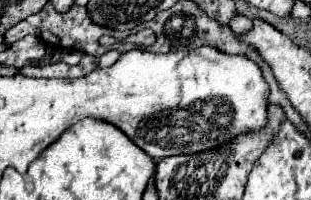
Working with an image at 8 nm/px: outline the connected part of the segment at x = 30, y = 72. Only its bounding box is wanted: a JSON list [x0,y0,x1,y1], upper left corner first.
[19,63,81,77]

